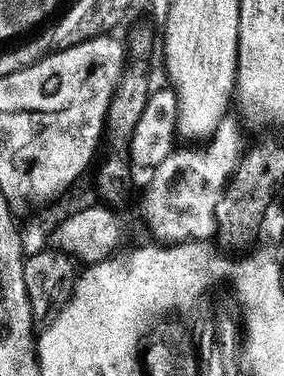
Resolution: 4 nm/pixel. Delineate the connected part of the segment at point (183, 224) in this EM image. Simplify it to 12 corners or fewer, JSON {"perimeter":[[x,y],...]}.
{"perimeter":[[223,117],[149,172],[142,203],[166,245],[215,238],[244,154]]}

